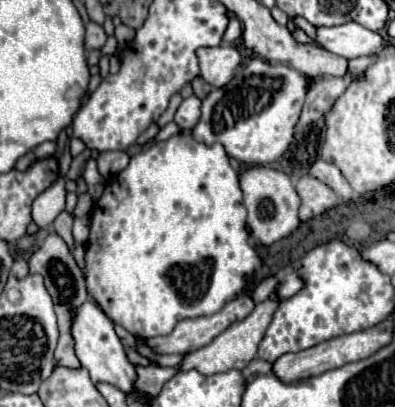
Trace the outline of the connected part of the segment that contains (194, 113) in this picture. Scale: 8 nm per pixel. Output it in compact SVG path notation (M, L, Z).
M197 96L185 98L175 112L175 122L183 130L191 130L191 126L195 126L195 122L199 120L199 106L201 106L201 100Z

